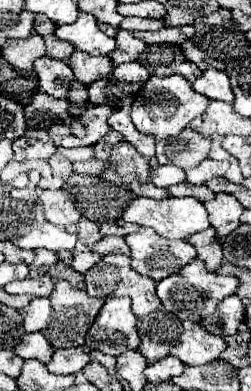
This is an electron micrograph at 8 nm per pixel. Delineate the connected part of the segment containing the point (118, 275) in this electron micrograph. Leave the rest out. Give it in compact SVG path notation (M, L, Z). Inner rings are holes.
M107 254L103 256L87 274L85 274L85 284L87 284L87 292L91 296L101 296L101 298L109 298L109 296L129 296L133 300L133 314L137 314L137 318L143 318L155 310L161 308L161 300L157 298L157 284L155 280L151 280L149 276L137 274L131 268L129 256L123 254Z

